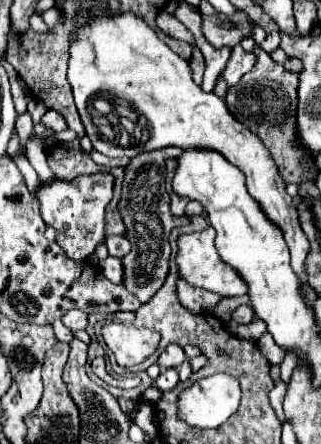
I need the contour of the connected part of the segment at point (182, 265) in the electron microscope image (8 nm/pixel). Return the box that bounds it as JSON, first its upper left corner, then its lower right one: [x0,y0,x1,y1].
[176,227,246,297]

